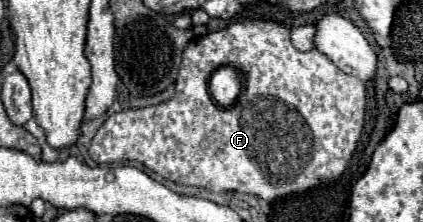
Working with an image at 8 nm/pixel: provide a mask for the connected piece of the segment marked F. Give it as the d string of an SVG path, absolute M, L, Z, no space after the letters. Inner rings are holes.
M236 20L232 24L228 24L224 30L220 32L212 32L206 34L198 40L192 40L184 54L182 54L182 64L180 64L180 72L176 78L176 94L172 100L152 106L152 108L142 108L142 110L122 110L118 114L112 114L96 132L92 144L90 144L90 158L98 164L106 164L106 162L122 162L122 160L136 160L142 162L146 168L150 168L152 172L160 174L166 180L172 180L176 184L190 184L190 186L202 186L212 193L237 192L258 196L262 201L274 202L276 198L280 198L282 194L296 194L302 192L310 186L316 186L318 182L324 180L334 180L340 178L342 172L346 170L352 152L356 148L356 142L360 138L362 126L364 126L364 112L366 112L366 96L364 96L364 82L356 76L348 76L344 74L340 68L336 68L324 54L312 50L312 52L298 52L292 44L290 44L290 30L286 30L284 26L276 26L274 22L262 22L262 20ZM218 66L238 66L244 74L246 74L246 90L240 98L240 102L232 108L218 108L208 92L208 78L210 74L218 68Z

